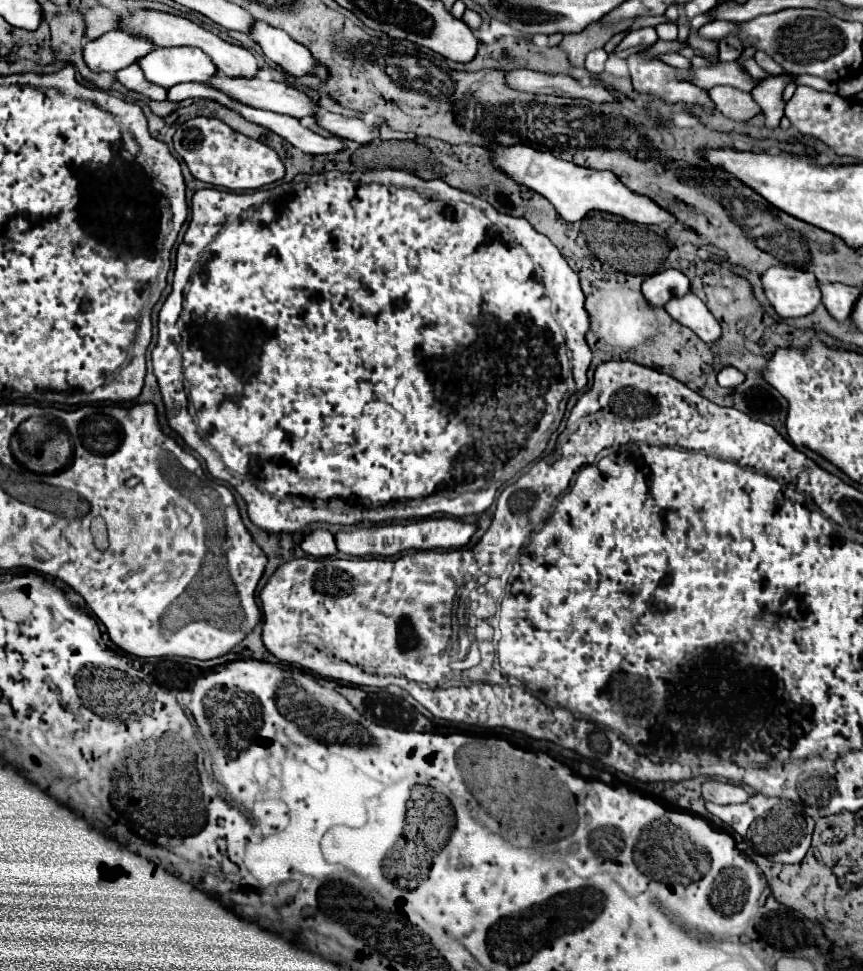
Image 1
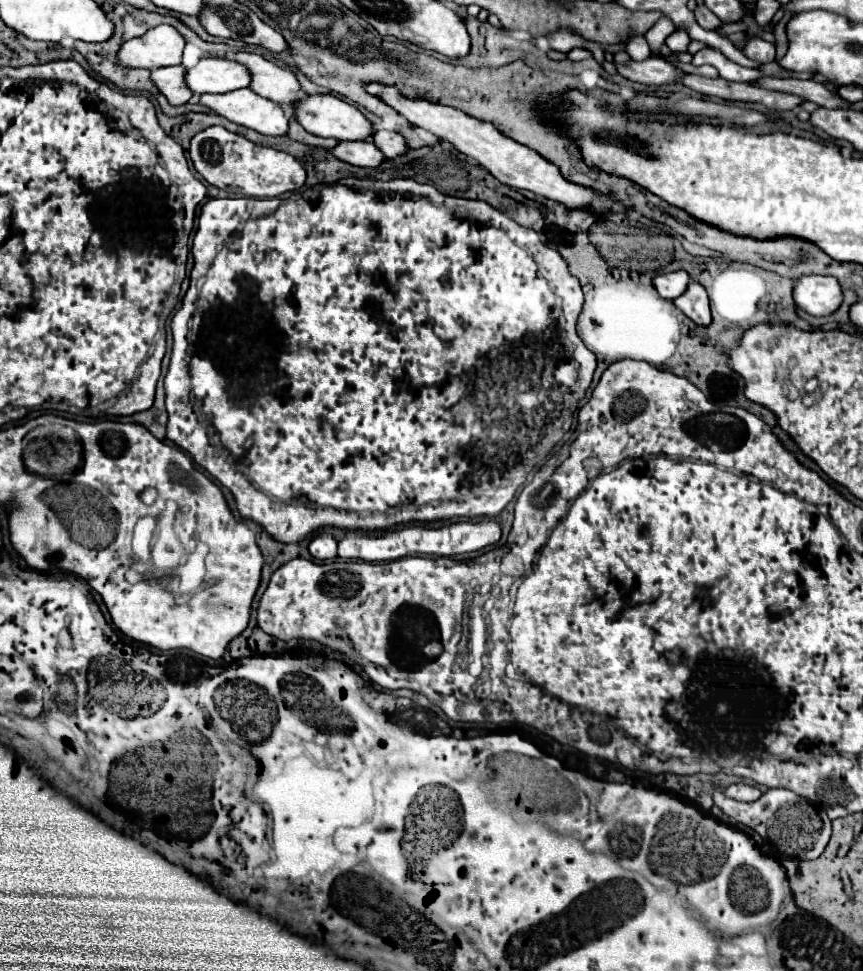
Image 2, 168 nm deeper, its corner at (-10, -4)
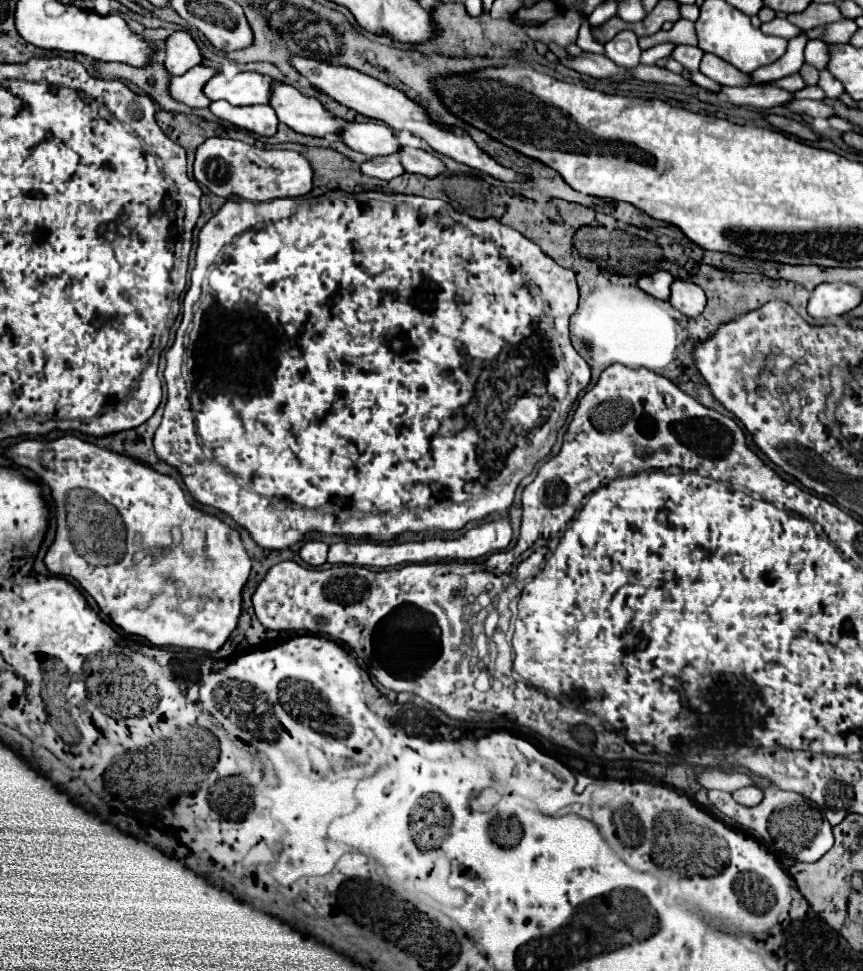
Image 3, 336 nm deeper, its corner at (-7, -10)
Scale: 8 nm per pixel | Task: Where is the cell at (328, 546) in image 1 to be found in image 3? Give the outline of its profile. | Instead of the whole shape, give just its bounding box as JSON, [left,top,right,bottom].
[300,542,328,566]

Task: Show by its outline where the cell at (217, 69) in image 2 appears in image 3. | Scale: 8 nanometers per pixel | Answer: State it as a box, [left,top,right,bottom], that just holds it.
[204,72,270,106]

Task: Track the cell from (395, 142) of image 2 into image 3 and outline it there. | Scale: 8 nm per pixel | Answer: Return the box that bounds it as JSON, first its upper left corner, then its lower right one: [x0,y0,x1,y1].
[398,146,444,176]

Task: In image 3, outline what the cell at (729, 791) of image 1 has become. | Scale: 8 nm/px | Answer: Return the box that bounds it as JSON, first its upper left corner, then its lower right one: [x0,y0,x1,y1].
[734,786,762,806]

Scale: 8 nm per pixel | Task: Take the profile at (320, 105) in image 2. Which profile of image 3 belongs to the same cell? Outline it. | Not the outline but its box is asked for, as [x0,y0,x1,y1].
[338,122,400,158]

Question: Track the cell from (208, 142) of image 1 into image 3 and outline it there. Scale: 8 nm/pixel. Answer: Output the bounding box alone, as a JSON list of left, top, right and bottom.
[194,138,312,202]

